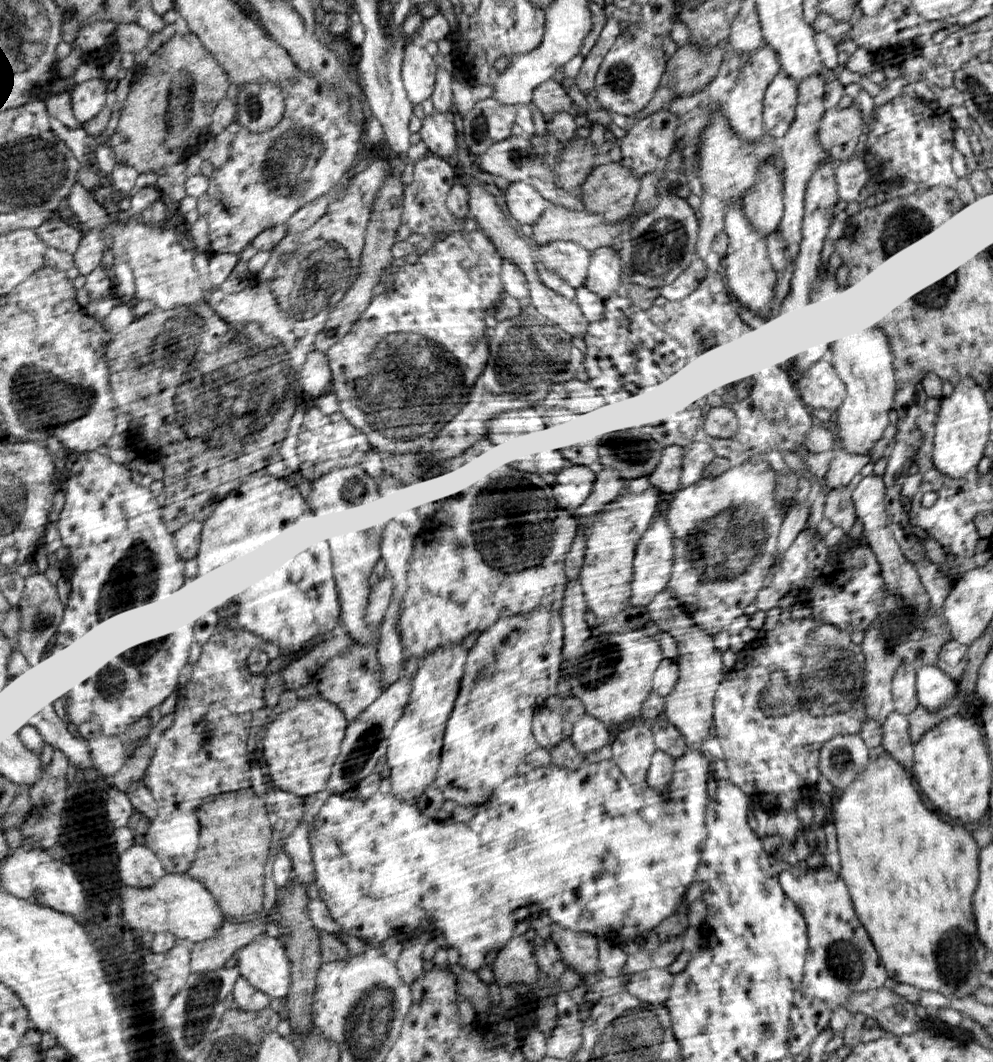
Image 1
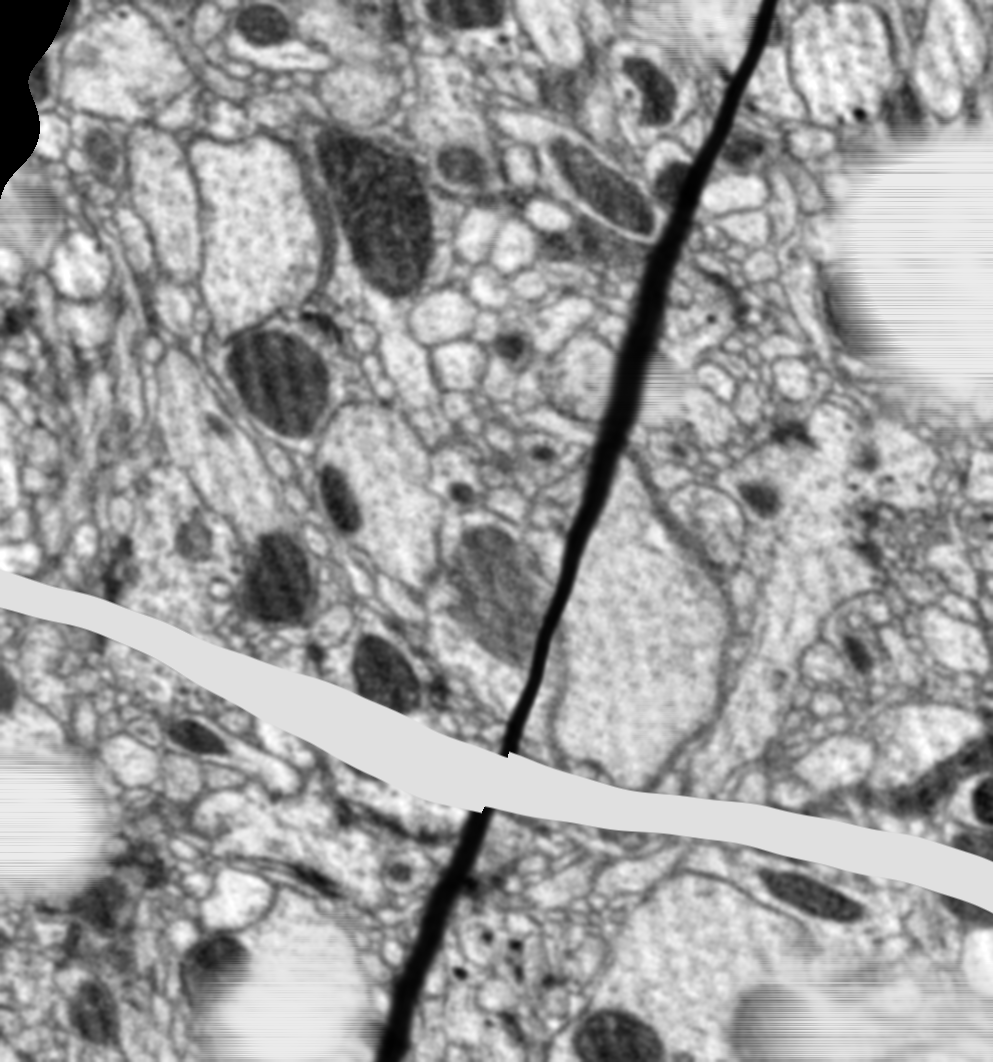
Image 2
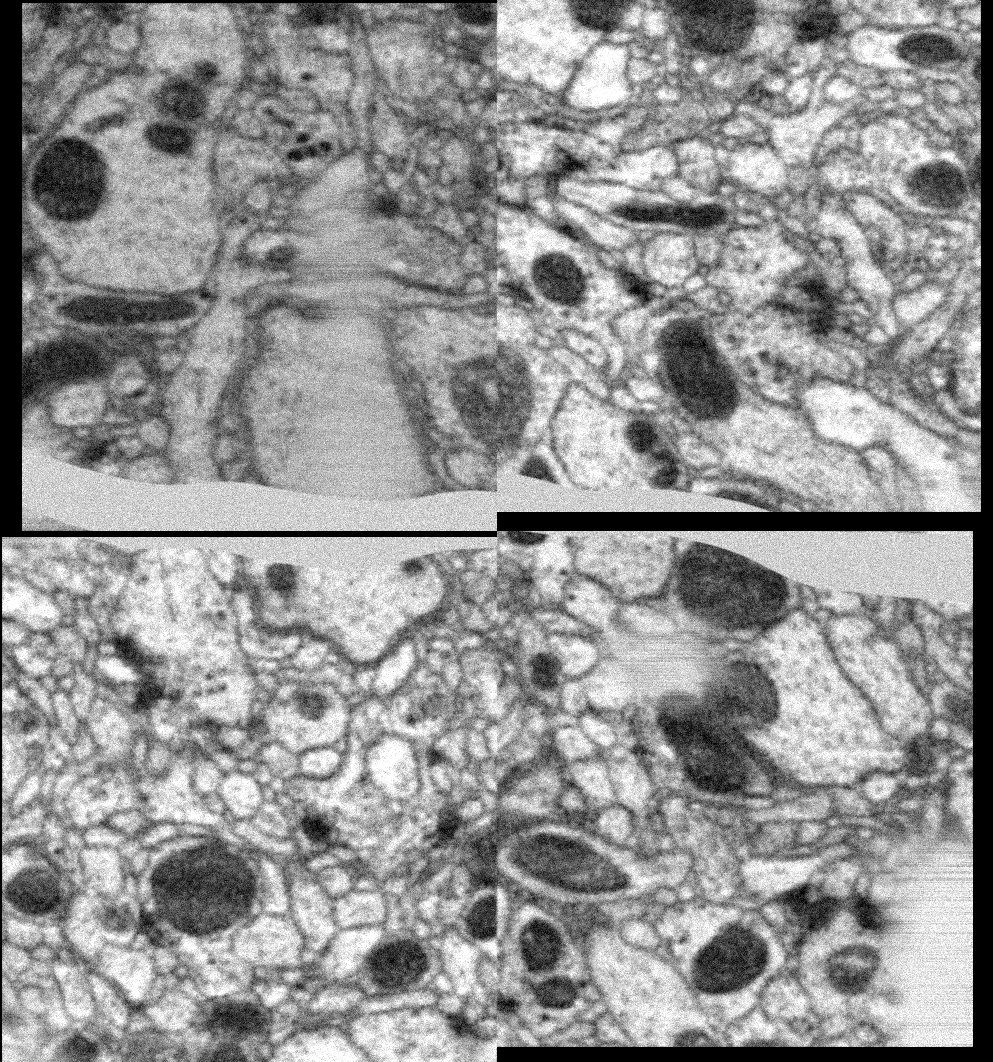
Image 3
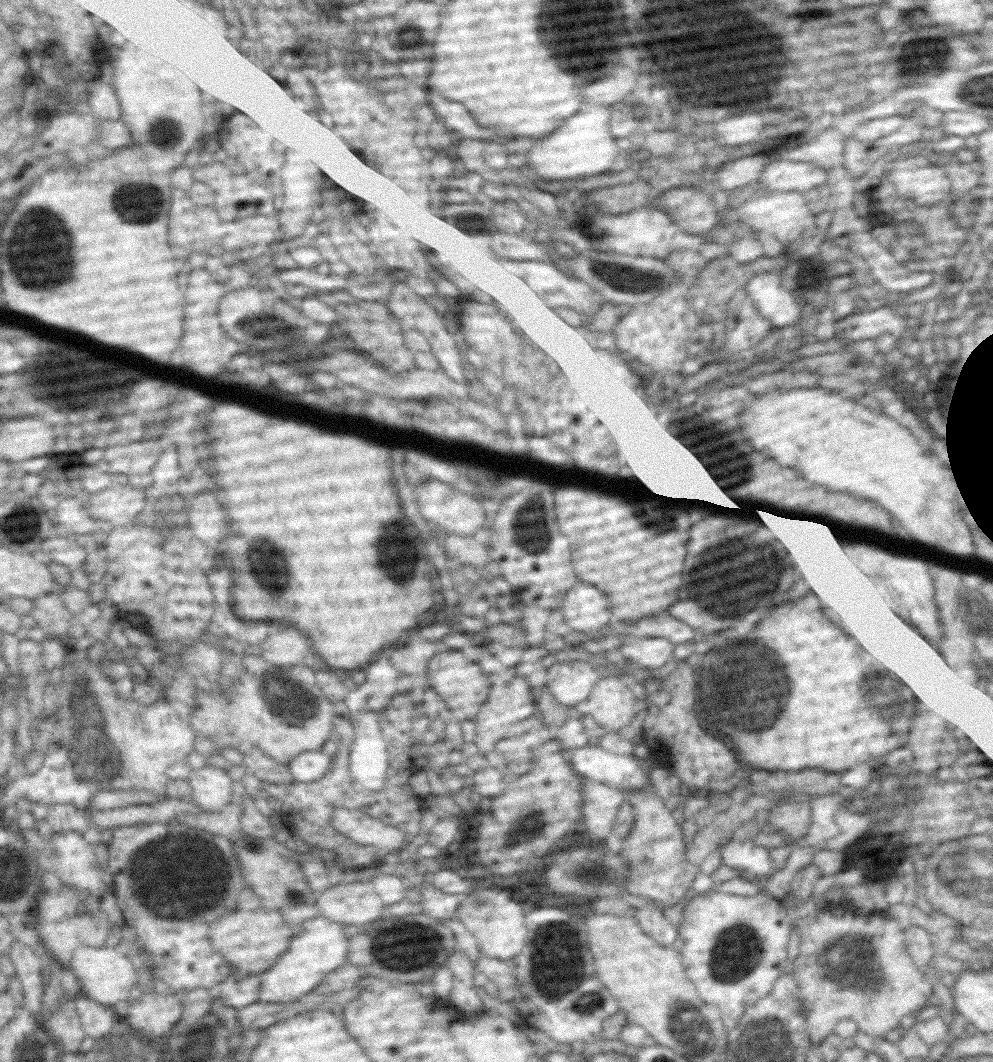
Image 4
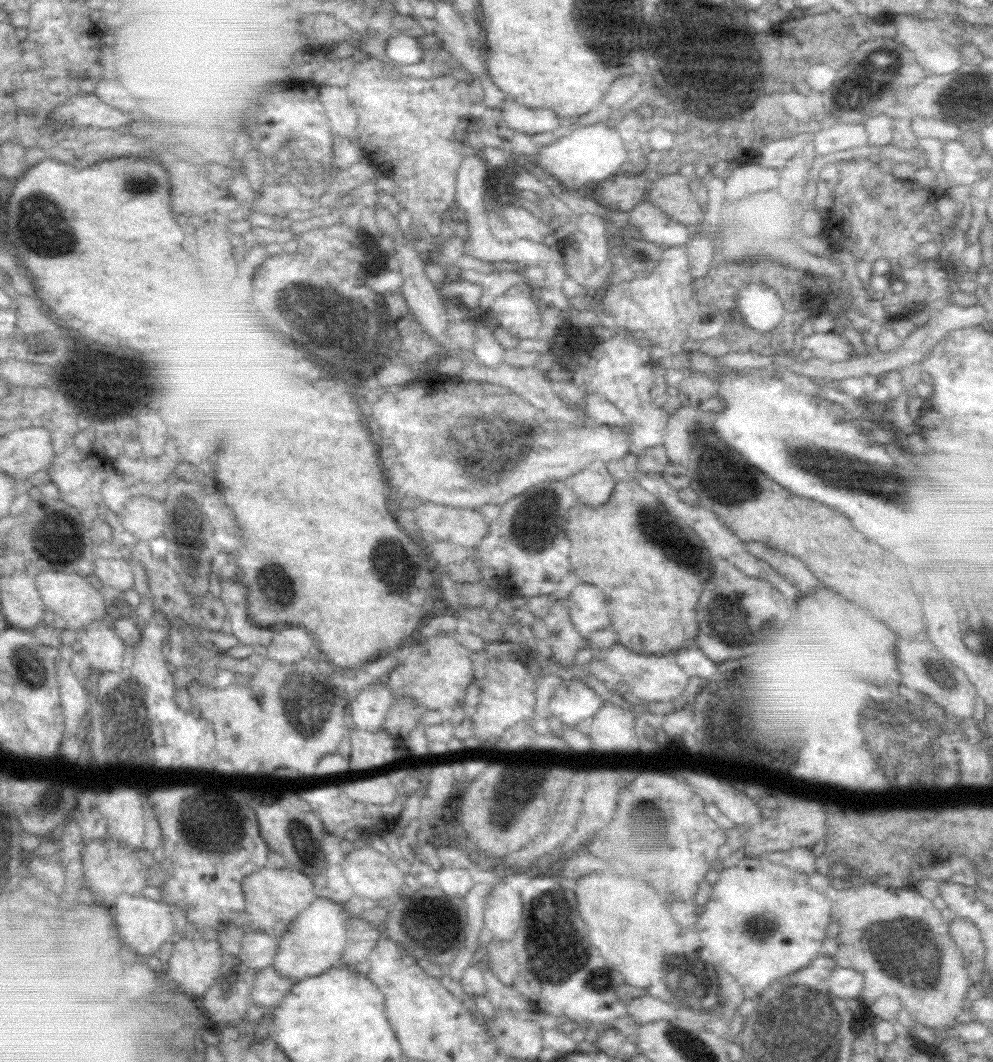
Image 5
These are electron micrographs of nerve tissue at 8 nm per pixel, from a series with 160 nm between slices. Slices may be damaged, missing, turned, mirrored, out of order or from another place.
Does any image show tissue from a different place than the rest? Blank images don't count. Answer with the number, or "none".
1

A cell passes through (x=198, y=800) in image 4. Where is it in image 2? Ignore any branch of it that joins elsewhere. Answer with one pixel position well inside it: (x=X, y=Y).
(x=793, y=377)

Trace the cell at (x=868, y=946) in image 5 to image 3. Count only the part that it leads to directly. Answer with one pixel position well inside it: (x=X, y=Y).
(x=859, y=971)

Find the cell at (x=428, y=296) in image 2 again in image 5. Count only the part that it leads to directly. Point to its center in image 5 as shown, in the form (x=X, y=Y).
(x=613, y=736)

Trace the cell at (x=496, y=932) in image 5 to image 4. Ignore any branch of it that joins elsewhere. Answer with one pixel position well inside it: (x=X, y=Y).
(x=493, y=917)

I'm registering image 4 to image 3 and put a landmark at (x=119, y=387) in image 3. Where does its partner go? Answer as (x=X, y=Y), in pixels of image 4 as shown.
(x=94, y=410)

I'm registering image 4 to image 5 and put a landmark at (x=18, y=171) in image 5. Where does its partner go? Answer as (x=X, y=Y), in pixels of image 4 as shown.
(x=20, y=196)

